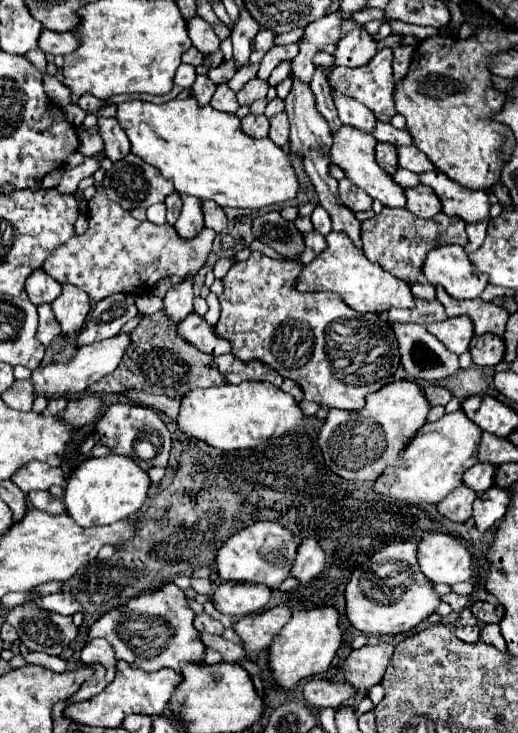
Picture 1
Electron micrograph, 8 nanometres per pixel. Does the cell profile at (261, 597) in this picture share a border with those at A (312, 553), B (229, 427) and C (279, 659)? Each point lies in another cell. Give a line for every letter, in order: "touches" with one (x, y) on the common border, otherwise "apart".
A: apart
B: apart
C: apart

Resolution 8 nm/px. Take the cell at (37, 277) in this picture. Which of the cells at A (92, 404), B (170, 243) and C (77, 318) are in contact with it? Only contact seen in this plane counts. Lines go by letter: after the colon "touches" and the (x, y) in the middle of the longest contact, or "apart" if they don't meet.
A: apart
B: touches (50, 275)
C: touches (58, 295)

